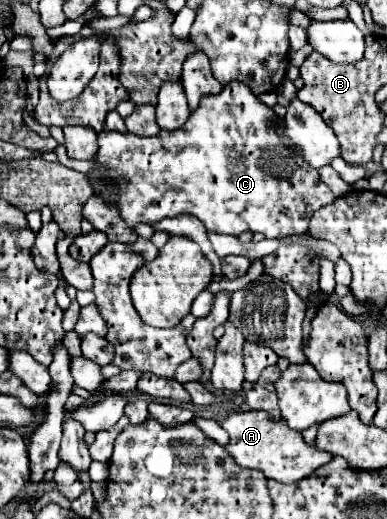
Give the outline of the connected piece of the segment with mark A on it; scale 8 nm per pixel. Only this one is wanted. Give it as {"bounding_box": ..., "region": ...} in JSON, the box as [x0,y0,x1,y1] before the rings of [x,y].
{"bounding_box":[220,410,332,484],"region":[[[262,410],[230,414],[220,426],[230,436],[230,440],[224,448],[236,460],[236,464],[240,464],[244,468],[260,470],[260,472],[264,472],[266,478],[278,480],[282,484],[298,482],[298,480],[306,478],[308,474],[312,474],[316,468],[320,468],[332,460],[332,458],[328,458],[328,454],[320,454],[320,450],[306,444],[302,440],[302,434],[296,434],[296,430],[288,430],[284,426],[284,420],[272,422],[270,416]]]}

